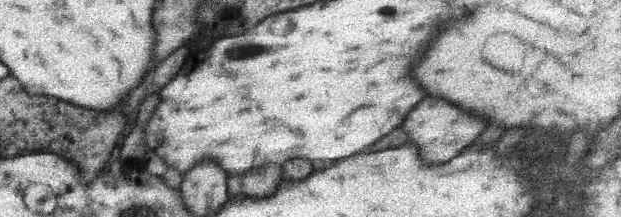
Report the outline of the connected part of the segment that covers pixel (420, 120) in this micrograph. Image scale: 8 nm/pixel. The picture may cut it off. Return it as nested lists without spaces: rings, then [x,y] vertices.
[[[427,97],[423,99],[423,103],[419,103],[419,107],[415,107],[415,111],[411,111],[411,115],[407,115],[407,123],[403,123],[403,127],[409,135],[409,141],[417,145],[419,151],[423,151],[423,159],[429,157],[431,163],[443,163],[459,155],[463,147],[471,145],[471,141],[487,127],[487,121],[467,111],[461,111],[459,107],[443,99]]]

